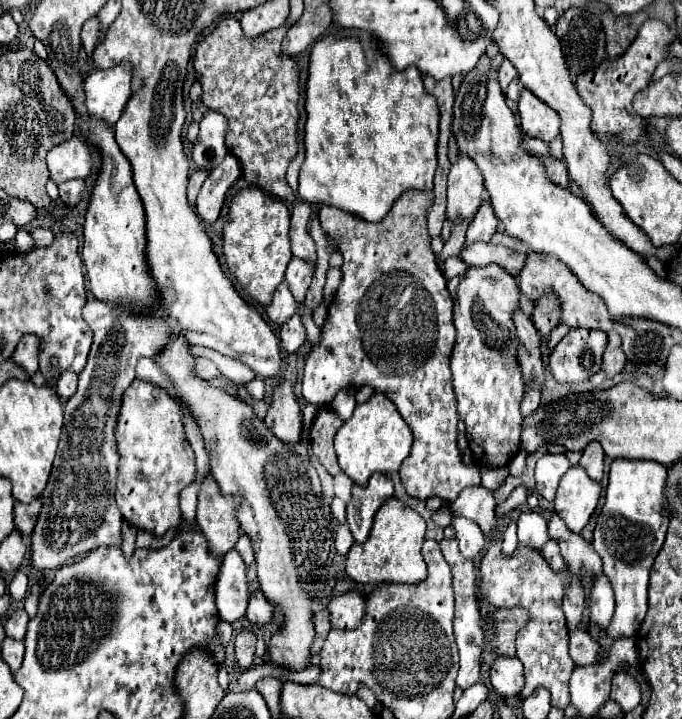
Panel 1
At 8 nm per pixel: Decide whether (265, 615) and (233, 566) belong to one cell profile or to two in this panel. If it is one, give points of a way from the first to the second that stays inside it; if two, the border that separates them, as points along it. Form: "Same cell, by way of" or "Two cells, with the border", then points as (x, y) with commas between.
Two cells, with the border (245, 616), (247, 611), (247, 600), (249, 599), (252, 589)

